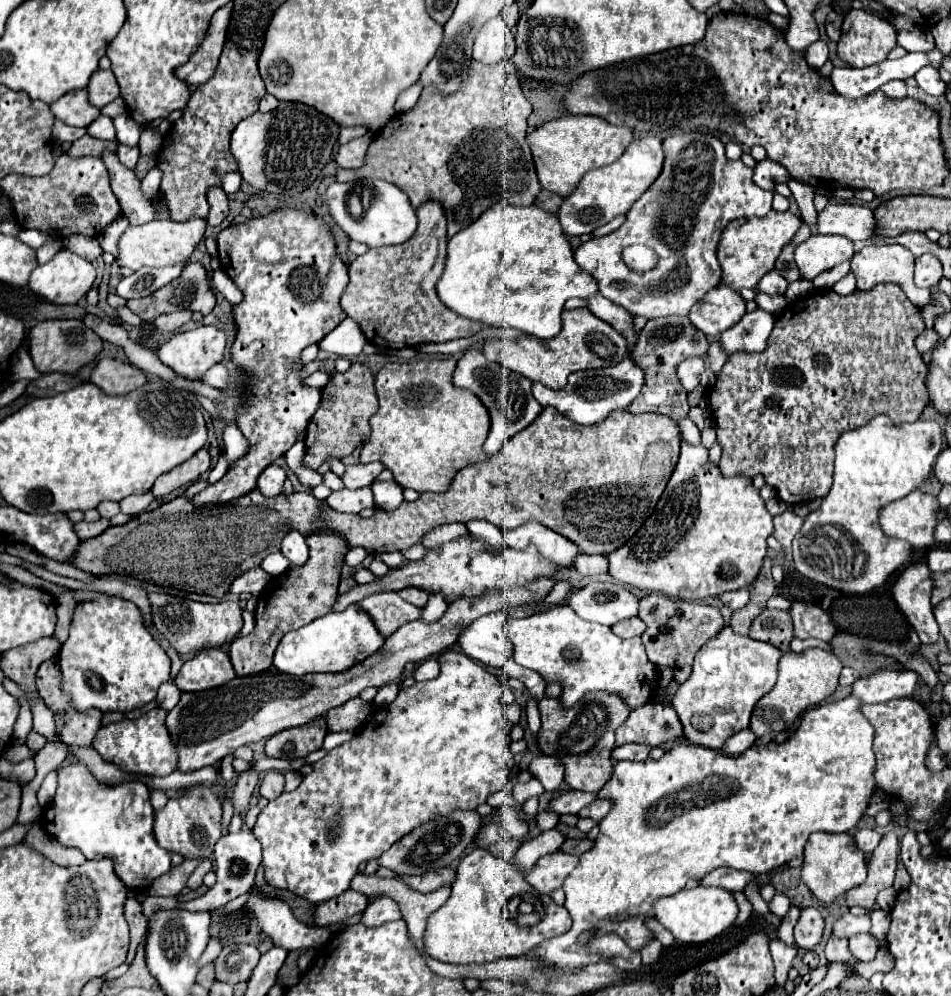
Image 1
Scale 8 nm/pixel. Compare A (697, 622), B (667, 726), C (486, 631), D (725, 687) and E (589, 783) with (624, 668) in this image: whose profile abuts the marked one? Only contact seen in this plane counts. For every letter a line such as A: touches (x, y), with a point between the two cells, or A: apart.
A: touches (646, 652)
B: touches (641, 704)
C: touches (507, 636)
D: apart
E: touches (597, 690)

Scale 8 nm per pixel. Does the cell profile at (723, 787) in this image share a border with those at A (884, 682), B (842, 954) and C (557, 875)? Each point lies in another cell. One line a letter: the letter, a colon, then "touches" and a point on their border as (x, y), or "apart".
A: touches (857, 696)
B: apart
C: touches (570, 870)

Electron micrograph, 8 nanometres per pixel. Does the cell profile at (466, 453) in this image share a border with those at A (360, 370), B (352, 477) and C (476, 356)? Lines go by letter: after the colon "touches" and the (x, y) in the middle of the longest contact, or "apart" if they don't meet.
A: touches (376, 411)
B: touches (374, 461)
C: touches (481, 403)

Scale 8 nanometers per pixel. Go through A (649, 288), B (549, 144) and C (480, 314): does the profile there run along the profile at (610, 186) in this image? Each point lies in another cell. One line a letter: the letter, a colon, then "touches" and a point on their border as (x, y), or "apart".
A: touches (654, 181)
B: touches (600, 167)
C: touches (561, 226)

